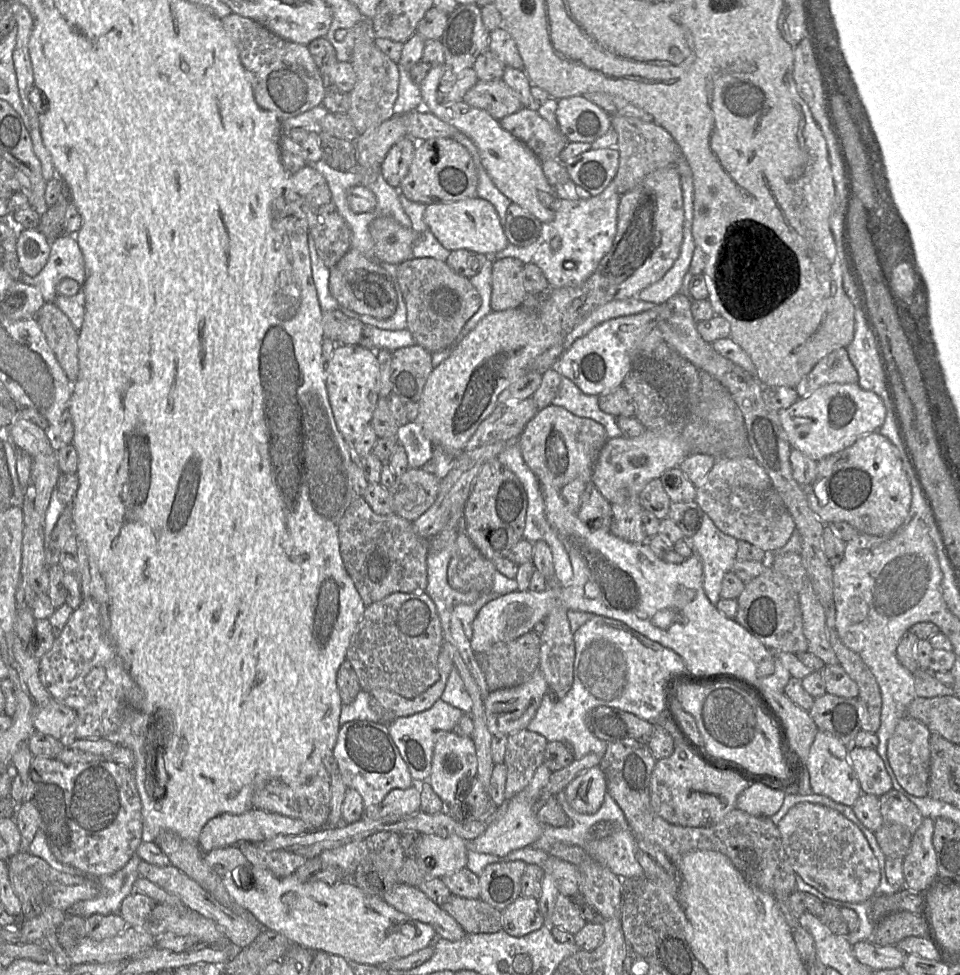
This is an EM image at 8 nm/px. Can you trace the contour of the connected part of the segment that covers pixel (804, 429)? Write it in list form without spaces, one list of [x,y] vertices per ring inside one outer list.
[[[827,384],[800,397],[794,404],[778,411],[778,418],[790,446],[814,461],[851,446],[857,439],[877,432],[885,421],[882,399],[856,384]]]

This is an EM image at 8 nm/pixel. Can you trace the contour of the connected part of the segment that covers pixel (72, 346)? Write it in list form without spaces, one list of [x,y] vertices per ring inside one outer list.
[[[44,302],[36,318],[60,366],[71,383],[78,378],[78,331],[53,303]]]

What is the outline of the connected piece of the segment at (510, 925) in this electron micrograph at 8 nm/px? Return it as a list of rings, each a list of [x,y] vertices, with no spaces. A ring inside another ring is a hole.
[[[517,897],[501,911],[503,930],[513,937],[522,937],[544,926],[538,900],[532,897]]]

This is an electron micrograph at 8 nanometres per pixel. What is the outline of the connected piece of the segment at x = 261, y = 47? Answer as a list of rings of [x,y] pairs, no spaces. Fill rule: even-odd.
[[[231,13],[220,20],[239,51],[260,108],[286,120],[321,106],[326,81],[306,45],[286,40],[257,21],[238,14]]]

